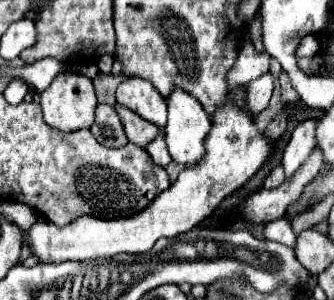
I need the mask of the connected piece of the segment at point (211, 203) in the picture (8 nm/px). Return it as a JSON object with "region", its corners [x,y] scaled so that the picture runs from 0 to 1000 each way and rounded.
{"region":[[[677,343],[647,370],[647,383],[635,390],[635,437],[623,443],[611,483],[611,530],[581,557],[557,557],[509,630],[479,643],[431,703],[407,717],[359,730],[293,730],[251,717],[192,757],[168,757],[144,737],[114,730],[84,770],[90,850],[102,850],[114,877],[192,877],[329,857],[353,843],[443,843],[479,790],[545,783],[629,723],[635,703],[695,637],[725,623],[796,543],[814,503],[790,450],[766,430],[760,403],[695,343]]]}

